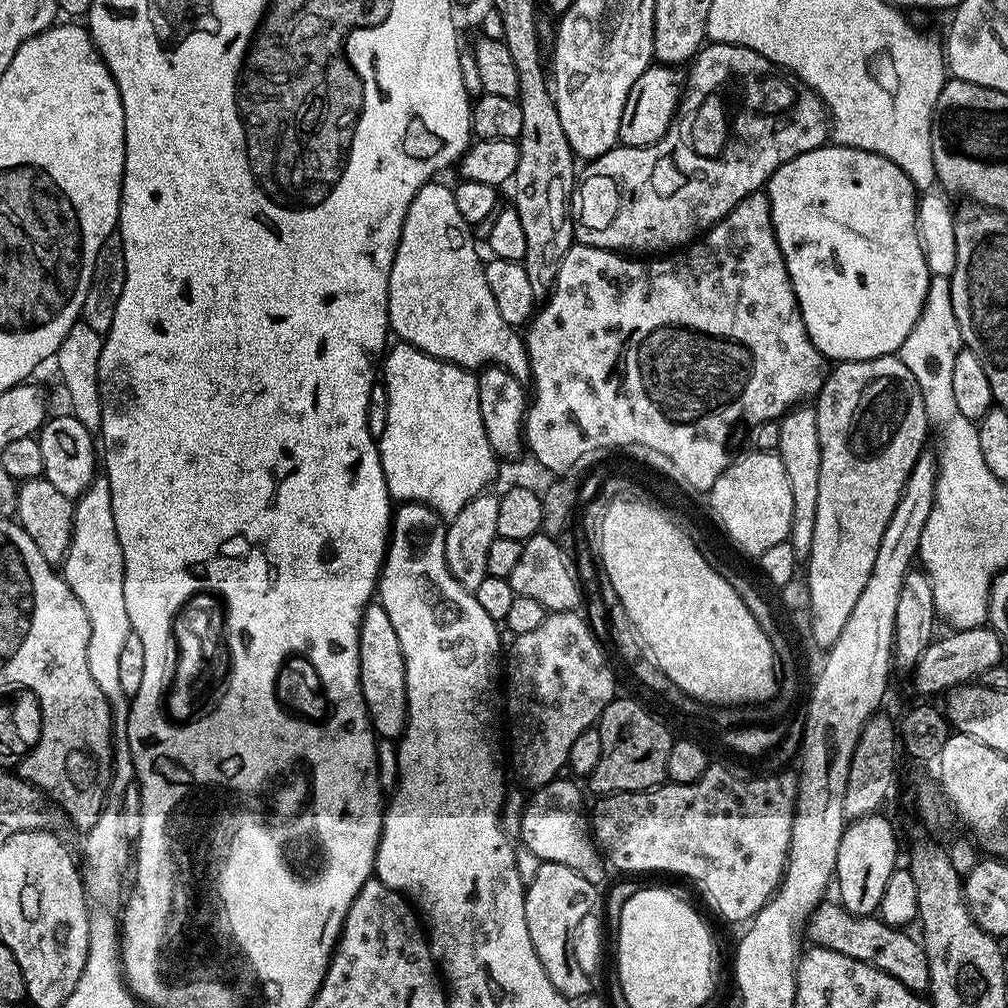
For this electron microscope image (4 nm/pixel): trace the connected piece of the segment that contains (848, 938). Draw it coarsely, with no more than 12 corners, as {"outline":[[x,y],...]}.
{"outline":[[822,902],[806,921],[817,948],[928,992],[923,943],[875,915]]}

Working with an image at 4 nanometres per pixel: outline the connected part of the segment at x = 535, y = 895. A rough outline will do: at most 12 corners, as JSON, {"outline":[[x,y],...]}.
{"outline":[[541,862],[524,890],[526,930],[546,978],[572,1002],[593,991],[574,934],[597,885]]}

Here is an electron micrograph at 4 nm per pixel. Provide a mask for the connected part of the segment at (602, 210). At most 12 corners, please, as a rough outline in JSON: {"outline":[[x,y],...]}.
{"outline":[[705,43],[667,134],[587,161],[581,244],[687,246],[830,136],[819,96]]}

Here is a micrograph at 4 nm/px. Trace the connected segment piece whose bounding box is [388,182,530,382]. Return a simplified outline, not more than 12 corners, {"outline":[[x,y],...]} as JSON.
{"outline":[[454,191],[414,194],[388,327],[461,368],[529,379]]}

